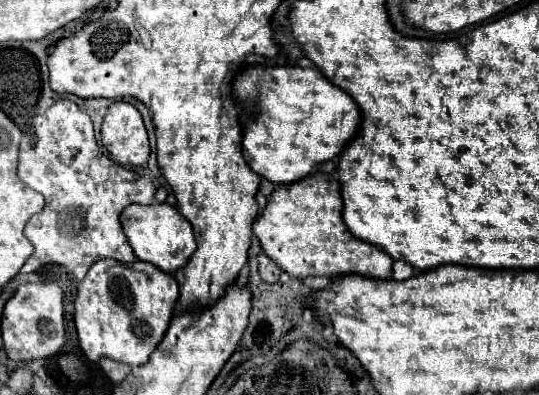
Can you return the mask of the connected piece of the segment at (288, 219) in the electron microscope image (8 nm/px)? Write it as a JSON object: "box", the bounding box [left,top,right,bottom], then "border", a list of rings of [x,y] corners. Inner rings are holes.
{"box":[254,171,392,279],"border":[[[316,171],[302,181],[290,183],[290,185],[278,185],[274,193],[268,197],[268,205],[264,213],[254,221],[254,235],[260,239],[262,249],[266,255],[280,265],[286,273],[290,273],[296,279],[304,277],[336,277],[336,275],[346,275],[346,273],[358,273],[364,277],[376,277],[376,279],[392,279],[392,259],[386,255],[382,249],[374,247],[372,243],[356,239],[344,219],[342,219],[342,193],[340,193],[340,181],[336,175],[326,175],[322,171]]]}

